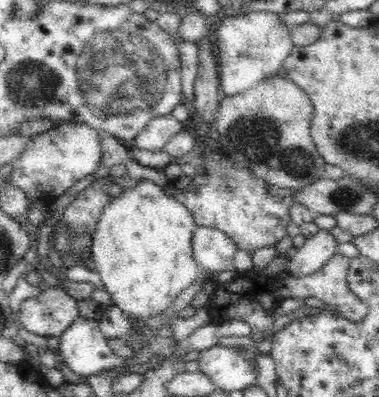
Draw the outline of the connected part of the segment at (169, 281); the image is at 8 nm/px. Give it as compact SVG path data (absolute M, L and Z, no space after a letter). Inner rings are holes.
M143 179L136 187L124 188L121 195L112 198L97 223L90 247L94 270L102 280L104 291L110 295L112 305L119 307L129 321L128 334L118 340L122 347L132 348L133 354L137 355L135 360L146 357L147 352L154 347L148 344L150 339L145 332L152 329L146 326L146 319L164 313L190 285L202 278L210 280L212 276L210 271L194 259L192 234L196 227L193 216L184 205L168 196L165 188Z

